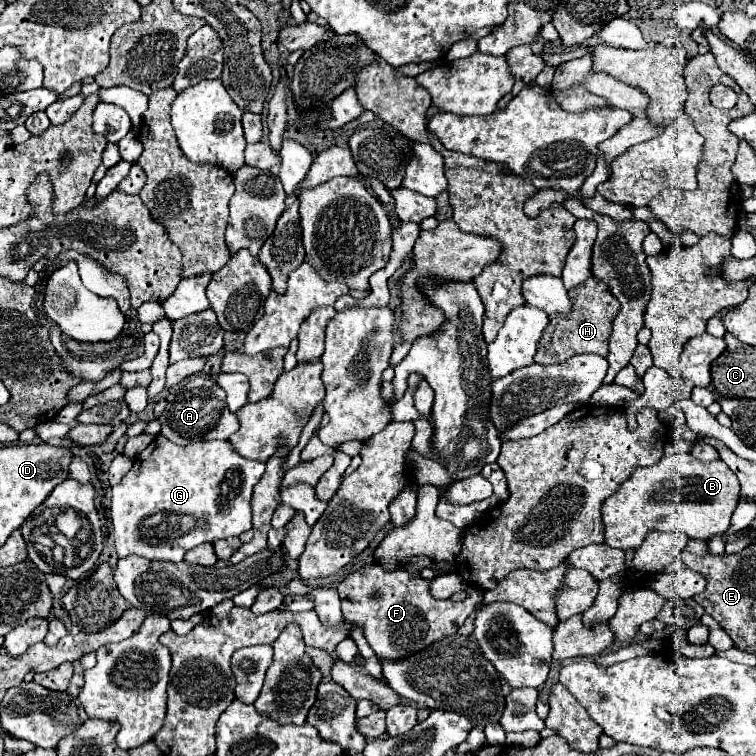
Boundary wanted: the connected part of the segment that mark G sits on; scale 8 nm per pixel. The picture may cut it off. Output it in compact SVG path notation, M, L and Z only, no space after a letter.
M158 434L136 458L130 472L112 486L112 526L120 558L130 554L182 562L186 550L204 542L240 536L252 528L252 488L266 462L240 456L230 440L192 442L178 446Z

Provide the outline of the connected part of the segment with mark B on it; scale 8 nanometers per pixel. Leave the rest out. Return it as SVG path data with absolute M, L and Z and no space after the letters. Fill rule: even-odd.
M682 438L673 439L664 445L664 456L660 462L646 466L646 468L636 468L632 476L618 486L618 490L604 500L602 504L602 522L604 522L604 534L606 534L606 544L612 548L620 550L636 550L644 538L654 532L654 530L678 530L684 532L688 538L700 538L700 540L710 540L714 536L724 534L730 528L730 518L736 510L738 504L738 492L740 484L736 474L722 462L700 462L690 454L694 441Z

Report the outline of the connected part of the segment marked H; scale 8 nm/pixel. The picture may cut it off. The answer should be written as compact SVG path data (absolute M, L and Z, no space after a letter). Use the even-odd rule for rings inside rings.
M588 278L586 282L578 284L576 288L568 290L570 300L574 302L574 310L570 318L550 318L550 324L546 326L538 352L534 356L536 364L562 364L568 358L576 354L608 354L608 336L610 336L610 326L614 316L620 310L620 302L606 290L606 284L598 282L596 278Z

